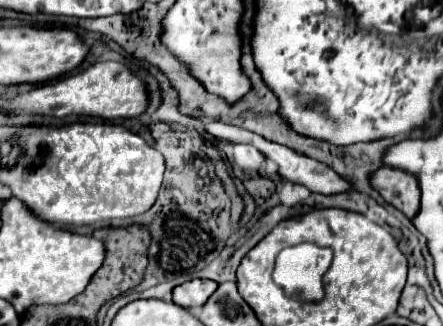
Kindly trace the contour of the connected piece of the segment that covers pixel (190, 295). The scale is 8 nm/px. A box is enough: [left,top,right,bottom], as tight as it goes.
[174,280,216,308]

